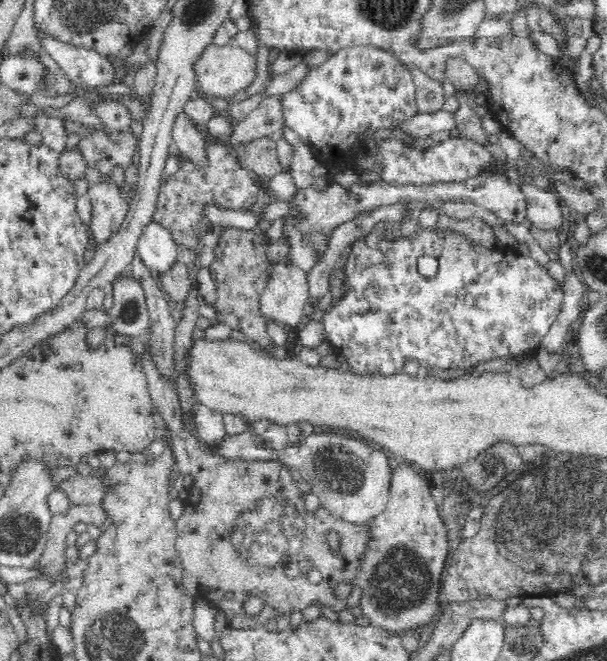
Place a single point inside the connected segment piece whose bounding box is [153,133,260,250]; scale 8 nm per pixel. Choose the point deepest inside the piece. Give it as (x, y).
(224, 182)

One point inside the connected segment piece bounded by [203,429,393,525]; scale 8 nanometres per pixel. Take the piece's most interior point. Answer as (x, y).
(356, 488)

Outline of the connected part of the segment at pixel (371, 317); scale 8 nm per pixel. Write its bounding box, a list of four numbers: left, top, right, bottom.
[320,218,562,375]

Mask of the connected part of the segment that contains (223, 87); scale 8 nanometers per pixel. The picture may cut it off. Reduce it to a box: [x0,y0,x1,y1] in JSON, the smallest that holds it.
[193,42,256,100]

